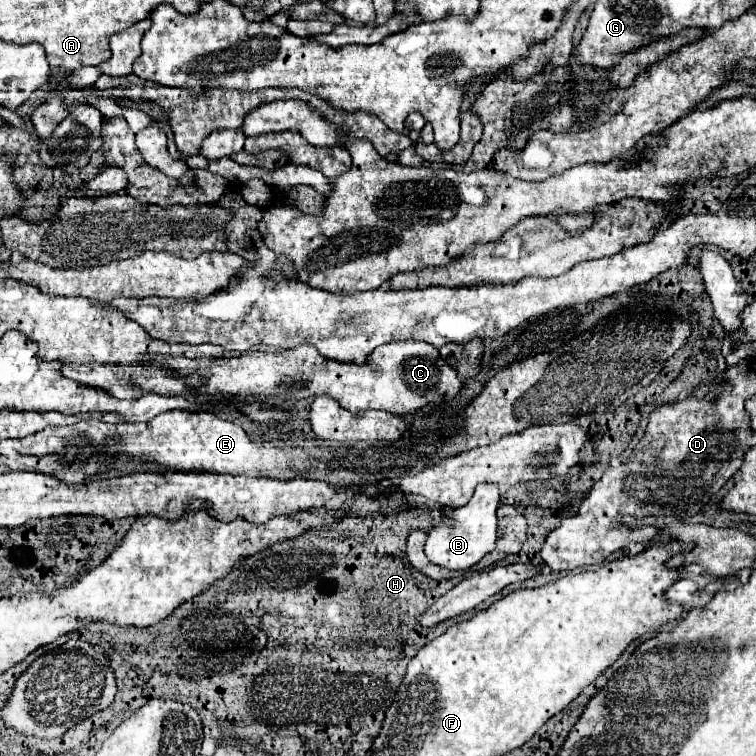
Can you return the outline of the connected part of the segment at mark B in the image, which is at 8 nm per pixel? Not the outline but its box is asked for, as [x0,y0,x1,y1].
[426,483,500,569]

